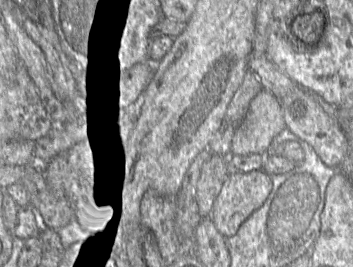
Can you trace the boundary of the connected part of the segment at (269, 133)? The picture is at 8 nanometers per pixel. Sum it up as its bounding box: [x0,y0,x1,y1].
[231,90,285,155]

